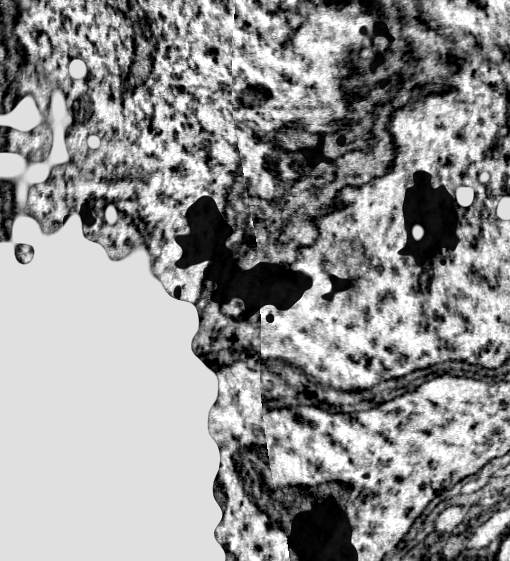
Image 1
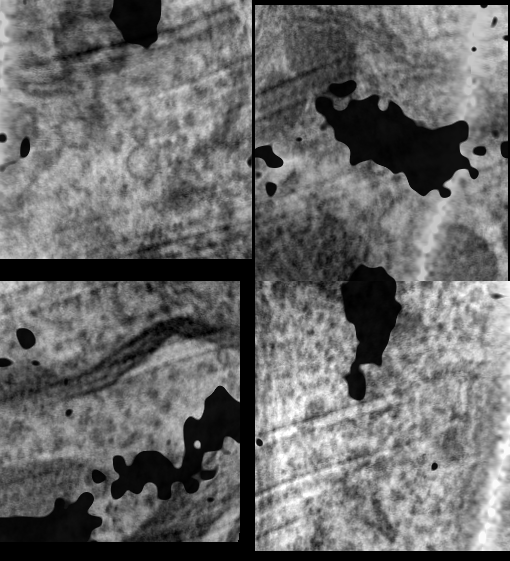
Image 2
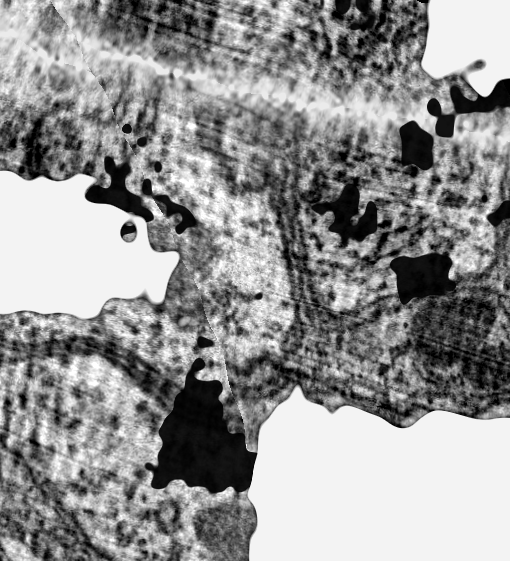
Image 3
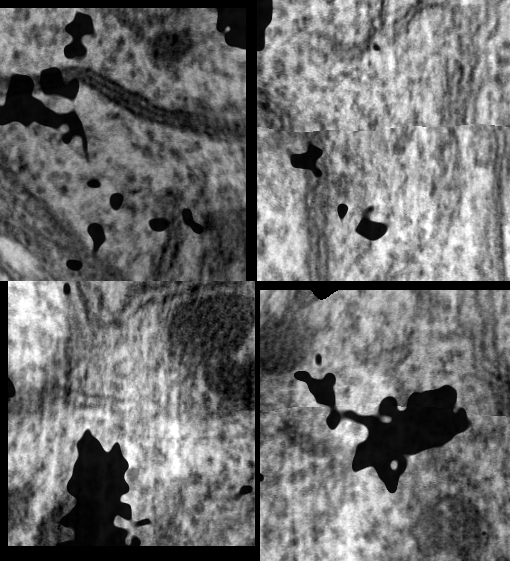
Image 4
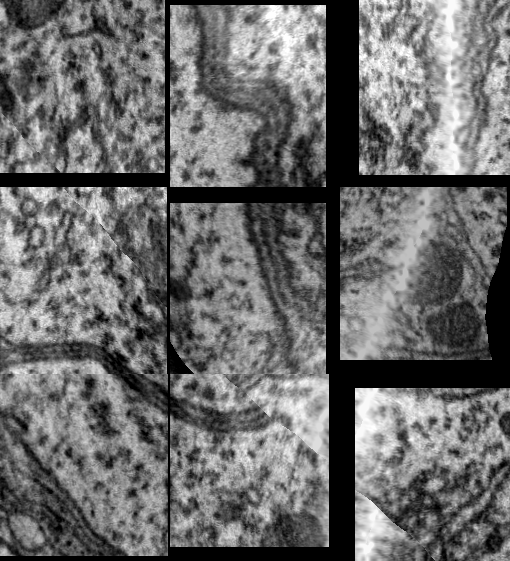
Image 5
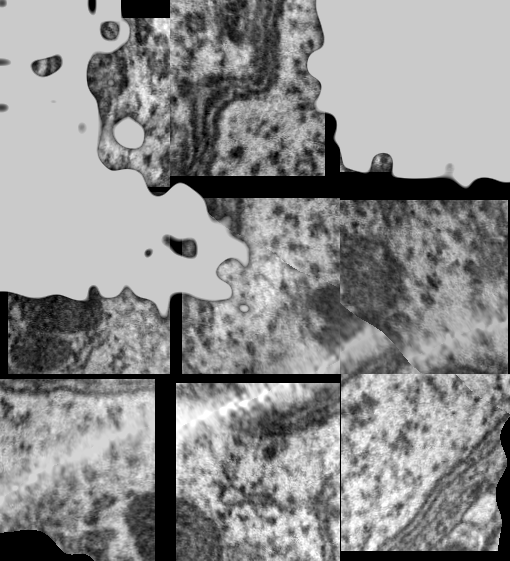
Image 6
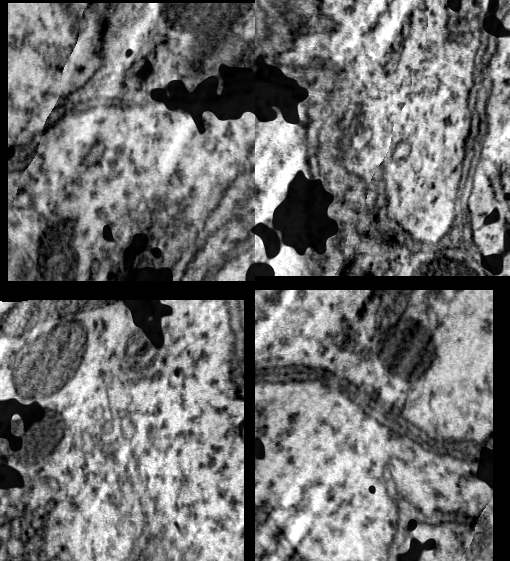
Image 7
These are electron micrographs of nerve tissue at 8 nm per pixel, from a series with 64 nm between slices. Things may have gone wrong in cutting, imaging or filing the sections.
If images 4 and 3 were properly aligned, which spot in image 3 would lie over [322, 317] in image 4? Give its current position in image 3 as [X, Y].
[66, 0]

